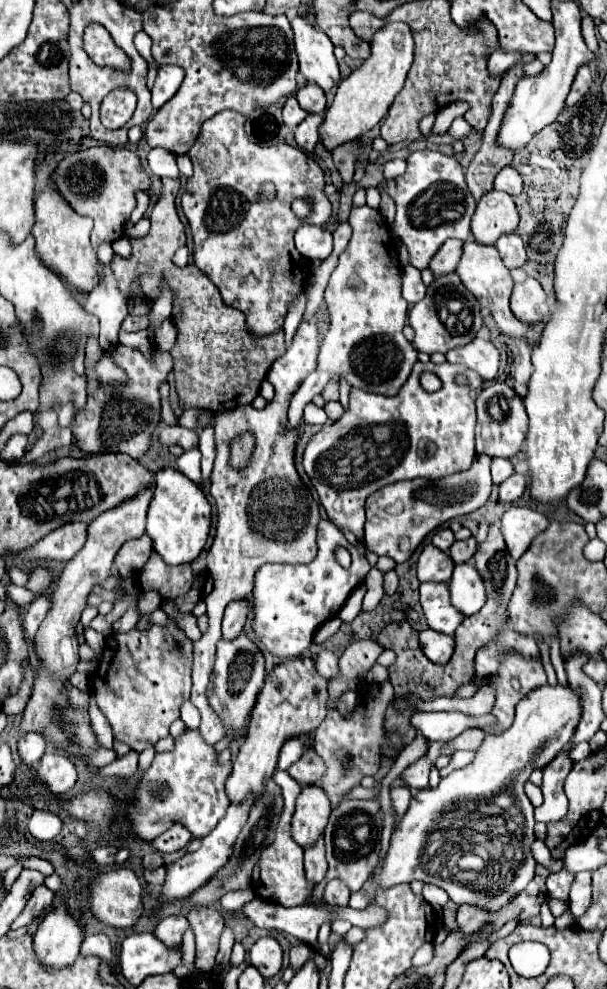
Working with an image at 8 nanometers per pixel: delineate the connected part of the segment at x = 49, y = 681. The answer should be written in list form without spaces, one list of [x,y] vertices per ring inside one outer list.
[[[145,486],[137,496],[131,496],[123,500],[119,506],[103,512],[99,518],[95,518],[89,528],[87,528],[87,542],[81,548],[81,552],[71,558],[63,572],[59,574],[59,580],[55,584],[55,590],[49,594],[43,594],[49,598],[51,608],[49,616],[45,616],[39,632],[37,632],[37,656],[41,660],[41,674],[37,676],[33,684],[33,694],[31,700],[23,712],[21,720],[21,732],[41,732],[45,738],[49,738],[57,748],[67,750],[71,756],[83,756],[85,760],[93,762],[95,766],[103,768],[115,760],[113,750],[99,748],[95,742],[95,734],[89,726],[87,720],[81,718],[77,710],[71,708],[71,704],[65,698],[65,680],[71,678],[75,672],[75,666],[79,662],[79,642],[77,642],[77,624],[83,608],[87,606],[87,596],[93,586],[101,584],[107,580],[111,568],[113,568],[113,558],[121,544],[133,538],[141,538],[145,532],[145,514],[147,506],[153,498],[155,486]]]

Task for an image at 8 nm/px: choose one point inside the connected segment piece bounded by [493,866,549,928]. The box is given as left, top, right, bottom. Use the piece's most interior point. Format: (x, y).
(526, 905)

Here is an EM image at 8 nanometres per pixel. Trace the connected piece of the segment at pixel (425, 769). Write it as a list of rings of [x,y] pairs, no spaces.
[[[423,756],[423,758],[419,758],[415,764],[411,764],[411,766],[401,774],[401,778],[407,780],[407,784],[409,784],[411,788],[417,788],[417,790],[427,788],[427,786],[429,786],[429,768],[431,768],[431,760],[429,760],[427,756]]]

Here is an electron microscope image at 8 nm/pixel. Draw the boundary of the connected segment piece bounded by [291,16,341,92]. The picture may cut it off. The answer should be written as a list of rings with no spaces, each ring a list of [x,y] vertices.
[[[297,16],[291,20],[295,32],[295,46],[299,56],[299,72],[313,84],[329,92],[339,84],[339,64],[333,54],[333,42],[325,32],[315,30],[305,18]]]

